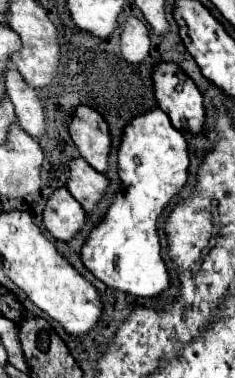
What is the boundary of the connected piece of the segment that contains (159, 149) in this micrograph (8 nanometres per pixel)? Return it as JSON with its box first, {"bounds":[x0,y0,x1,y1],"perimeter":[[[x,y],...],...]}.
{"bounds":[80,109,188,299],"perimeter":[[[160,109],[136,117],[124,129],[118,151],[118,173],[124,191],[114,197],[104,221],[92,229],[80,259],[108,287],[124,291],[132,297],[152,299],[170,289],[168,267],[160,253],[158,219],[172,199],[188,183],[188,147],[184,135],[172,127],[168,115]]]}

